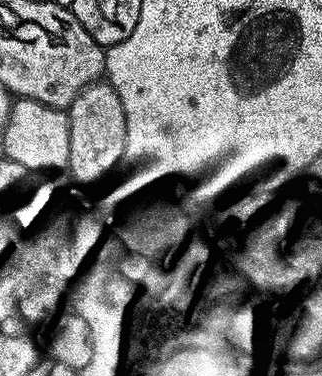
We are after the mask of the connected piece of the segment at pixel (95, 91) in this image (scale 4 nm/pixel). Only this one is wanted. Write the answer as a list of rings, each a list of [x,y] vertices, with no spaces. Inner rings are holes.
[[[98,81],[87,85],[75,101],[67,109],[69,124],[71,125],[71,141],[67,148],[69,166],[67,175],[70,175],[77,183],[97,183],[104,175],[109,175],[120,164],[125,157],[125,146],[127,145],[127,121],[123,113],[123,101],[119,101],[119,93],[115,93],[113,86],[107,81]]]

